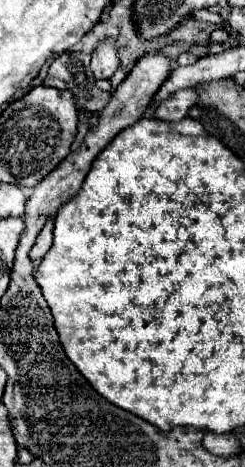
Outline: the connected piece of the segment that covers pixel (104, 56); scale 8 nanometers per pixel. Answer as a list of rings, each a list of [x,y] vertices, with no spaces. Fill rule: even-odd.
[[[102,42],[102,46],[94,50],[90,66],[92,66],[96,80],[112,78],[112,74],[118,68],[118,54],[114,54],[114,46],[110,46],[110,42]]]

